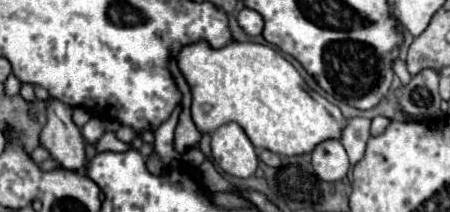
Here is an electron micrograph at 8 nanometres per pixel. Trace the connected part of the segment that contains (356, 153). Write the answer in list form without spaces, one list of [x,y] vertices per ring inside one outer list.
[[[349,118],[347,120],[347,126],[343,128],[343,134],[341,134],[341,144],[345,146],[351,164],[357,164],[363,158],[367,140],[371,136],[369,128],[371,128],[371,120],[367,120],[367,118]]]

